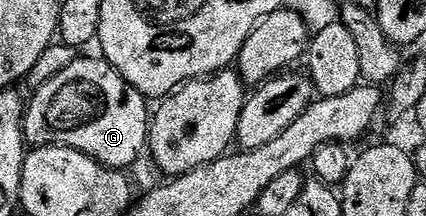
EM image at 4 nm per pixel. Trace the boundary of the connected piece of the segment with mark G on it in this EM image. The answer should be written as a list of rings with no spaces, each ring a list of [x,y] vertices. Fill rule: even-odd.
[[[77,57],[66,72],[58,72],[54,80],[31,95],[24,115],[24,140],[32,148],[68,146],[90,155],[103,166],[124,170],[145,153],[150,102],[103,57],[95,57]]]

